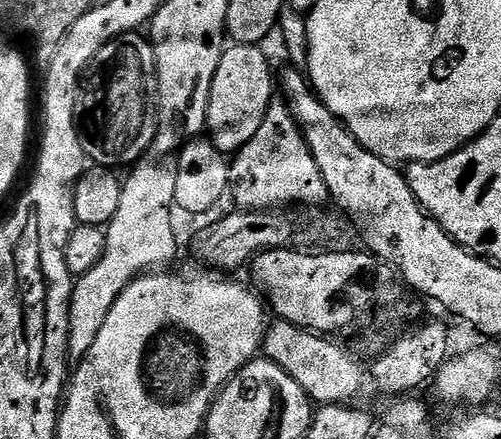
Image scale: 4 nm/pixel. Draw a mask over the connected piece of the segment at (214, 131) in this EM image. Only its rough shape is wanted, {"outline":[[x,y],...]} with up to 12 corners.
{"outline":[[257,45],[221,52],[207,138],[240,151],[275,102]]}

